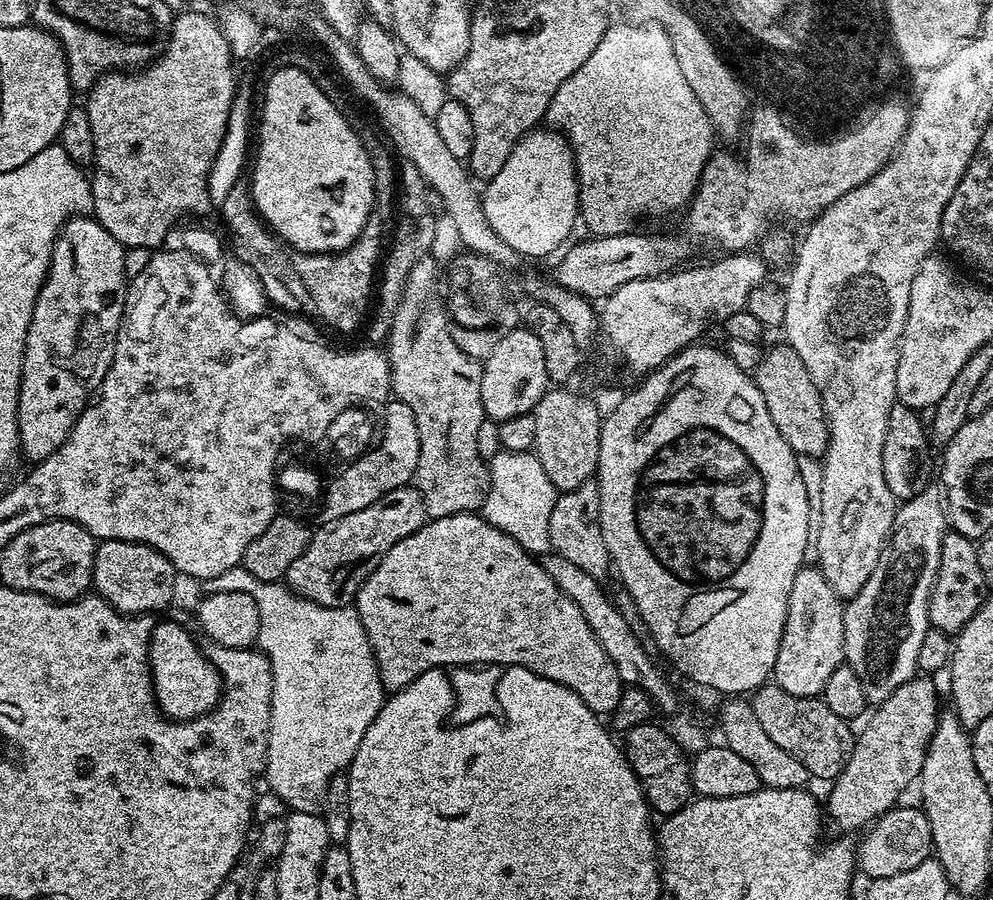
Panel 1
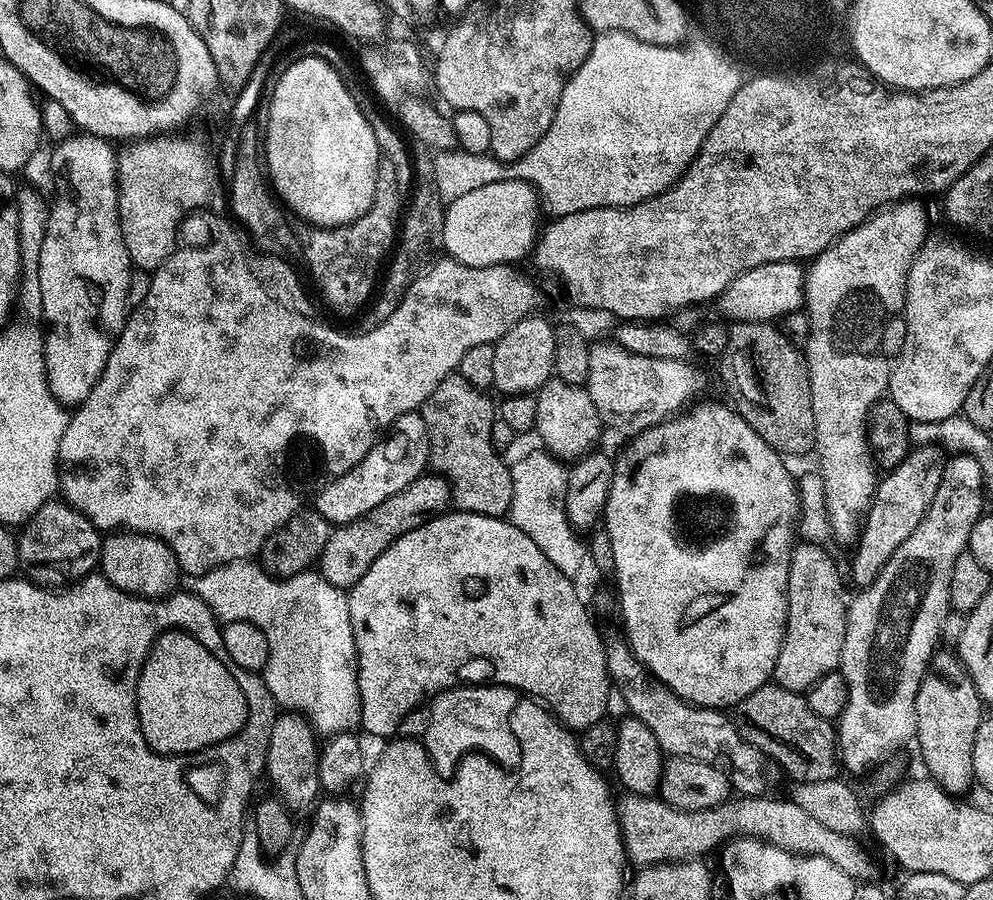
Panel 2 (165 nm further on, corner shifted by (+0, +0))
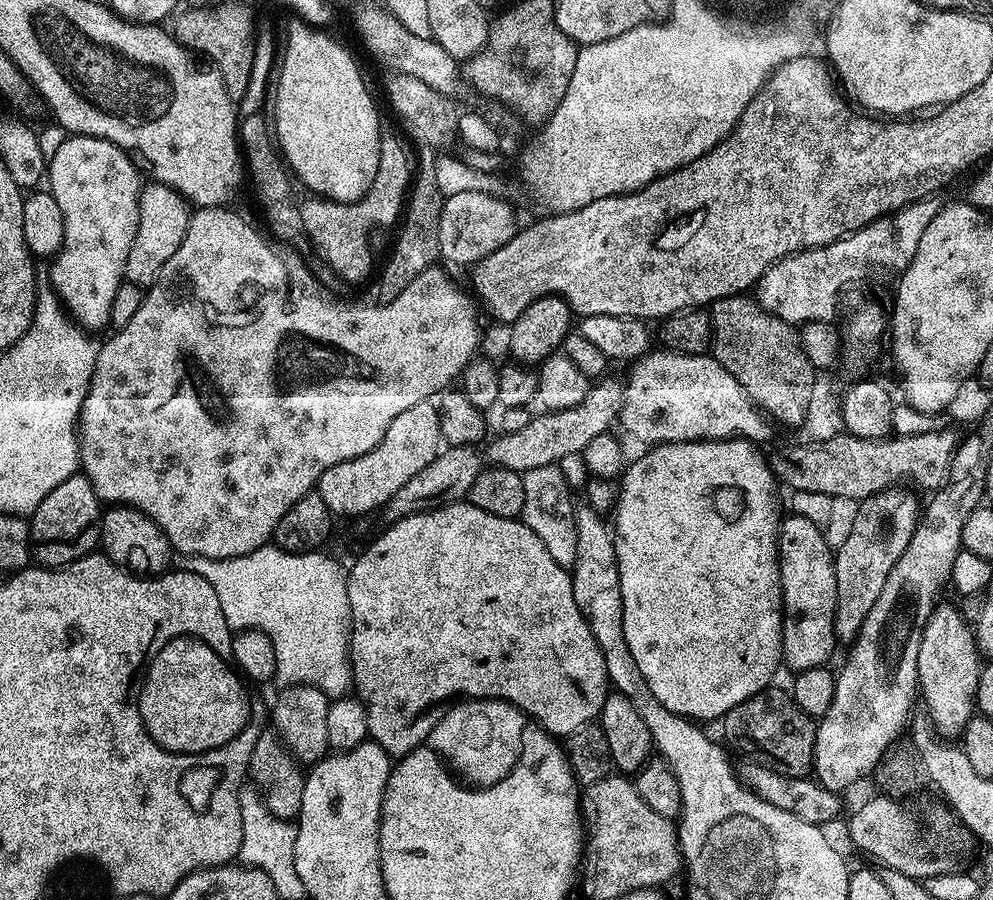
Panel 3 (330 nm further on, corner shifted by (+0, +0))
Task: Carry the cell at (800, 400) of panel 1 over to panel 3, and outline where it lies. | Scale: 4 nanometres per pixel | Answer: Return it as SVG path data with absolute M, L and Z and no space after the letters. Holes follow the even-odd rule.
M748 294L715 300L710 305L710 315L712 317L711 355L715 356L716 361L726 370L730 370L734 378L738 378L746 394L750 394L750 398L756 403L756 407L773 421L781 420L784 424L794 424L794 426L804 423L804 415L807 412L810 394L813 393L814 384L818 379L818 371L804 353L801 333L793 325L775 316L773 312L768 312L759 300Z

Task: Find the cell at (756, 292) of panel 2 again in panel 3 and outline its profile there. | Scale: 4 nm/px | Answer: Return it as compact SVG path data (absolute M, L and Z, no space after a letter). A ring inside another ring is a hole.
M936 198L913 200L897 212L879 216L874 223L832 244L810 248L807 252L795 252L764 271L754 289L755 299L768 312L793 326L835 321L844 285L880 282L883 276L895 277L907 270L914 258L914 250L918 250L918 242L922 242L926 226L934 222L941 207L941 201L936 201Z

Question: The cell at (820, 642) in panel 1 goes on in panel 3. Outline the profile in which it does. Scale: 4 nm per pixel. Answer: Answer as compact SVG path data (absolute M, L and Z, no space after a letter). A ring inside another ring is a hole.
M785 515L781 519L778 535L776 538L776 551L780 554L780 593L784 595L784 654L782 657L783 663L792 667L793 673L801 672L802 670L810 670L811 668L823 668L829 663L828 659L832 656L832 651L838 648L836 638L836 603L838 602L838 582L836 581L836 562L834 559L833 545L828 545L828 540L823 536L821 525L810 522L801 516Z

